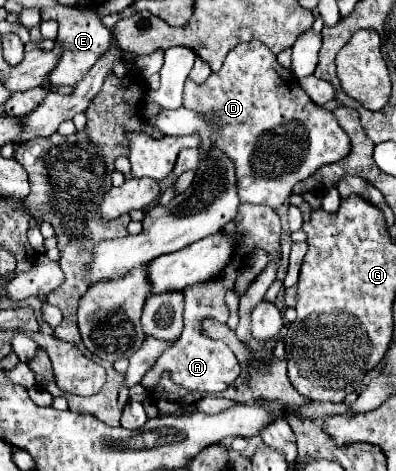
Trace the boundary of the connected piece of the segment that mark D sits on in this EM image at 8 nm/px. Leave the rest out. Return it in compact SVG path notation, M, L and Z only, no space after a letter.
M243 42L233 48L225 58L223 68L211 74L207 82L195 84L187 80L183 104L185 108L199 112L207 120L213 120L213 142L235 162L241 202L263 204L277 210L289 200L297 182L317 172L317 168L333 164L337 160L345 160L345 156L349 156L351 140L347 132L337 124L333 112L315 104L299 86L295 74L289 68L283 68L277 62L277 56L269 52L269 48L265 48L265 44L261 42Z

